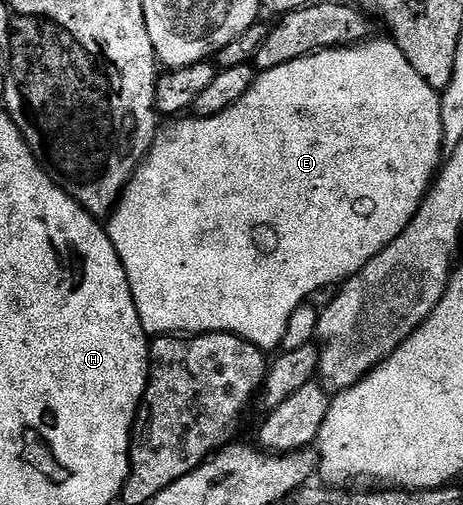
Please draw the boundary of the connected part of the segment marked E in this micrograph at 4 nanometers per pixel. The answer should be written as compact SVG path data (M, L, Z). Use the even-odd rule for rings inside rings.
M364 41L349 47L333 47L330 51L317 51L313 55L306 55L297 61L289 61L289 65L277 65L277 69L269 69L256 74L255 83L245 93L245 97L241 97L241 101L229 105L229 109L204 119L196 119L194 117L176 118L172 122L175 123L172 127L164 126L156 134L153 145L147 151L147 156L139 164L139 168L135 171L133 178L127 182L127 188L123 190L123 194L119 197L119 204L115 206L115 210L111 212L105 223L109 241L113 241L113 249L117 249L117 257L121 257L121 265L125 269L125 277L129 281L129 289L133 293L133 305L137 305L137 313L141 317L141 325L146 329L148 336L180 335L190 337L216 333L236 335L253 345L257 345L264 353L271 353L274 347L276 349L280 346L282 339L285 337L286 326L293 315L293 311L298 306L308 302L312 298L310 295L314 291L319 291L322 287L332 286L331 288L334 288L336 285L342 285L347 280L352 279L366 263L373 261L373 257L377 257L377 253L384 251L407 228L409 221L419 211L420 203L423 202L427 192L430 191L433 180L440 170L441 160L445 155L443 130L441 129L441 105L439 104L441 95L440 92L434 91L429 86L425 81L425 77L421 77L421 73L417 73L417 69L413 69L413 65L409 65L405 53L401 53L401 49L397 44L393 41L386 41L387 43L371 42Z

